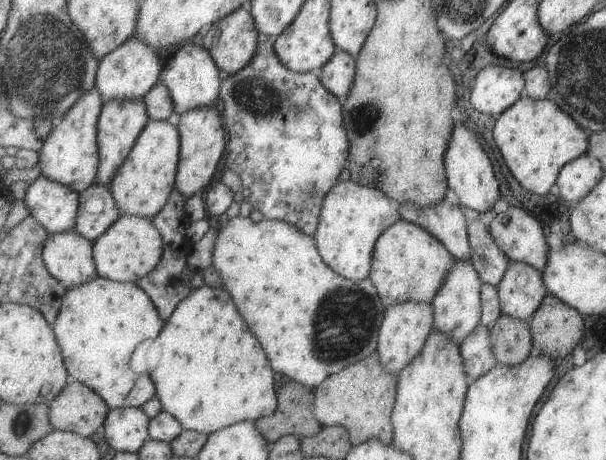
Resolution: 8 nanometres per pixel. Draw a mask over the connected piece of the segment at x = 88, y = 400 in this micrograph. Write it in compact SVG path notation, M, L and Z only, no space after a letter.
M68 380L48 403L48 419L54 430L74 432L88 438L100 425L109 407L95 391Z

